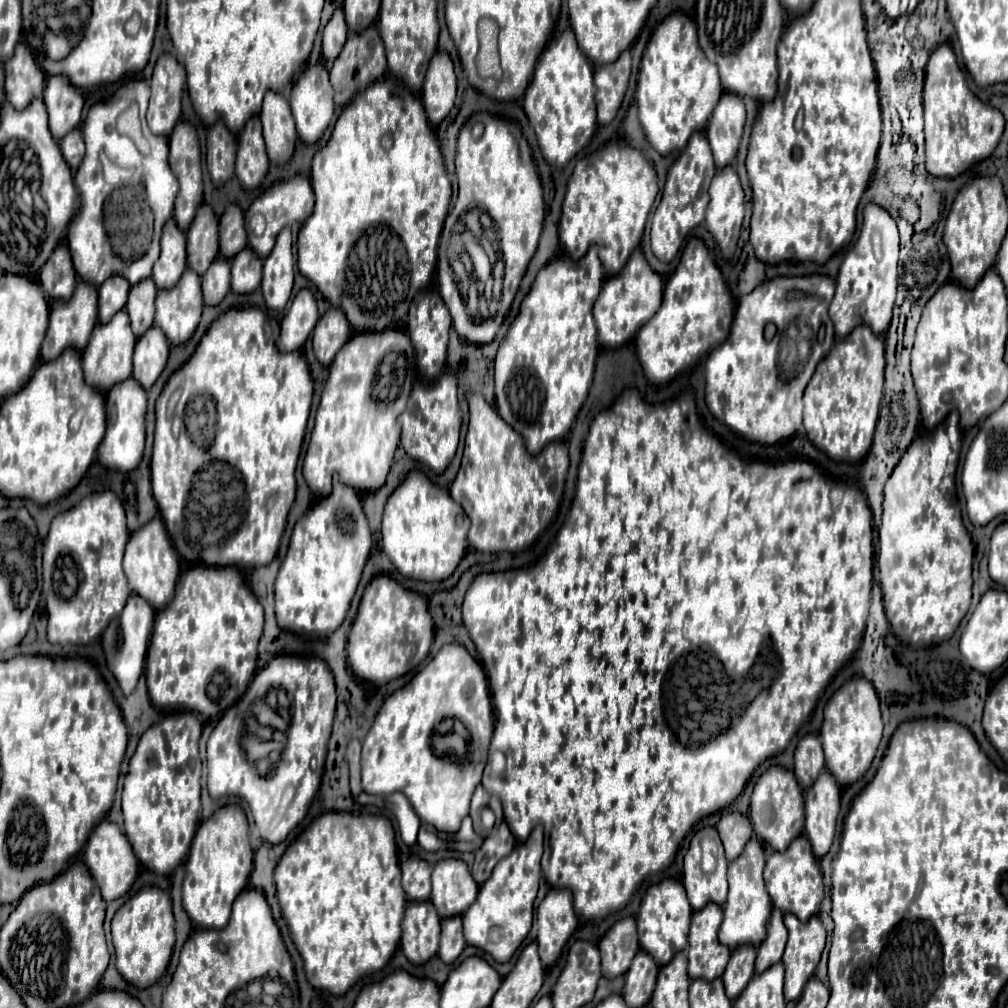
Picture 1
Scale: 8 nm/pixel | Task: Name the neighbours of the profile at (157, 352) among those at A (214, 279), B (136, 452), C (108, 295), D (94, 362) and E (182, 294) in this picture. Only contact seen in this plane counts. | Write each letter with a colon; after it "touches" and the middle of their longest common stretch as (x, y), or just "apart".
A: apart
B: touches (139, 383)
C: apart
D: touches (132, 357)
E: touches (163, 334)

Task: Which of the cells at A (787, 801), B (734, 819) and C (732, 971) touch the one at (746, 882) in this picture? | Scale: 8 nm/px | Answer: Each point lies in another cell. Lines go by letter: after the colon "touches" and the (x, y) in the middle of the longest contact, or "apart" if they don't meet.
A: touches (760, 839)
B: touches (743, 850)
C: touches (744, 945)

